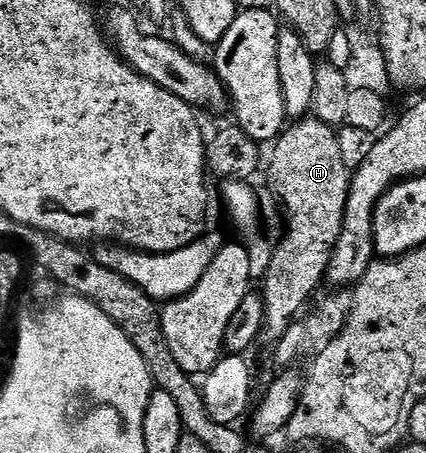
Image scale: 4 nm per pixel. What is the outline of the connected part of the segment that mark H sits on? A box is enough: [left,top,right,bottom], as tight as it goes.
[259,119,352,345]

